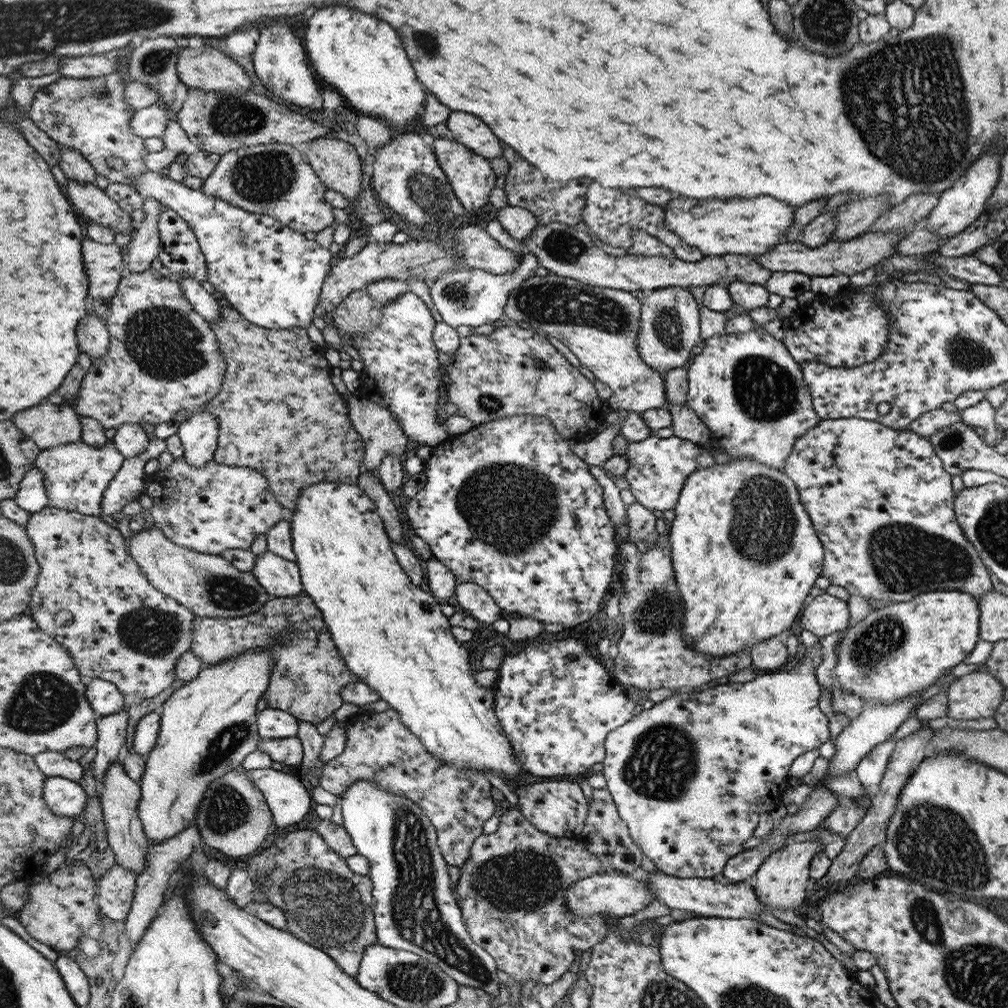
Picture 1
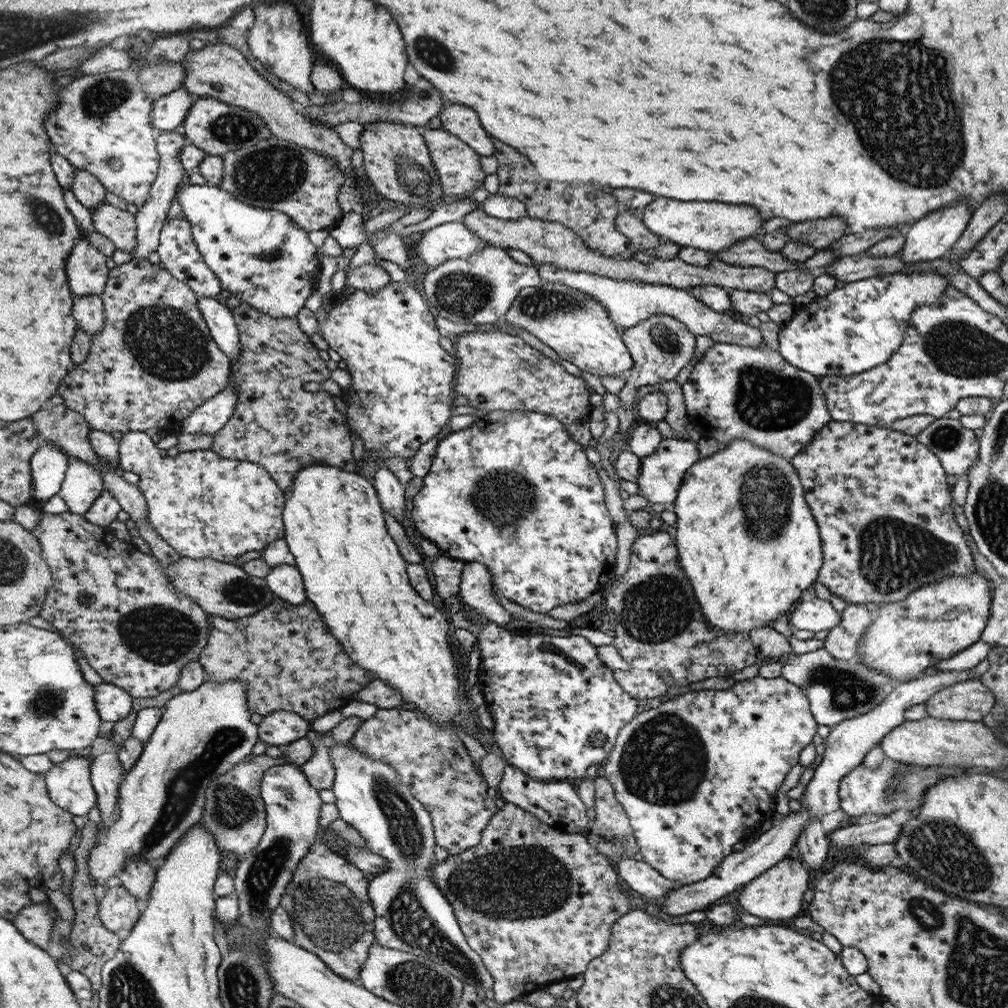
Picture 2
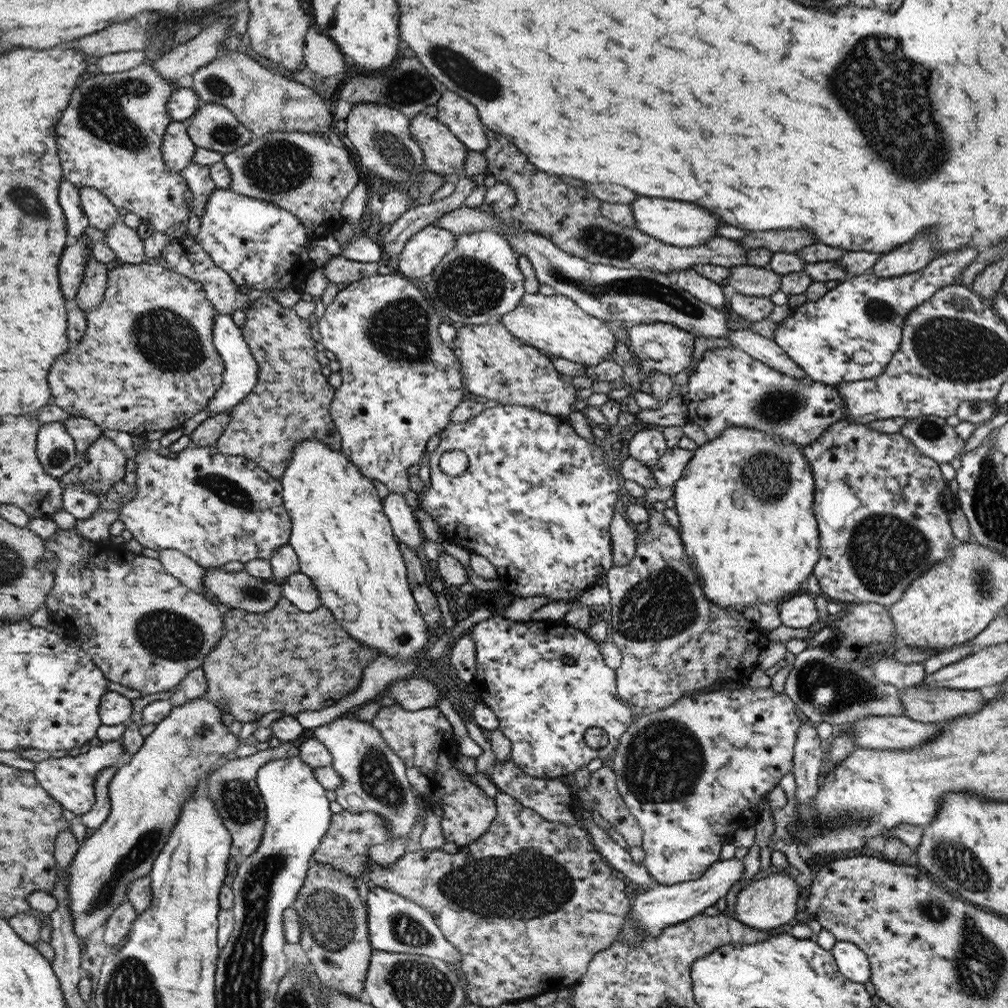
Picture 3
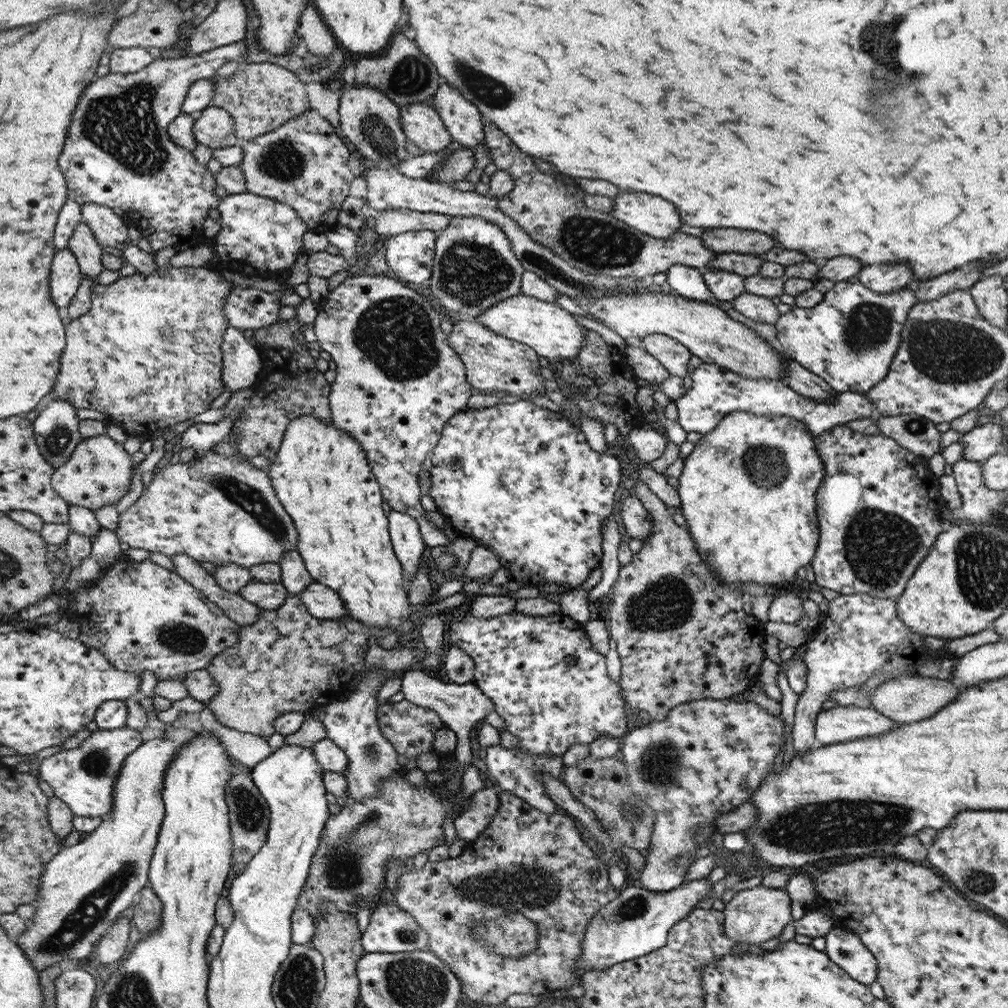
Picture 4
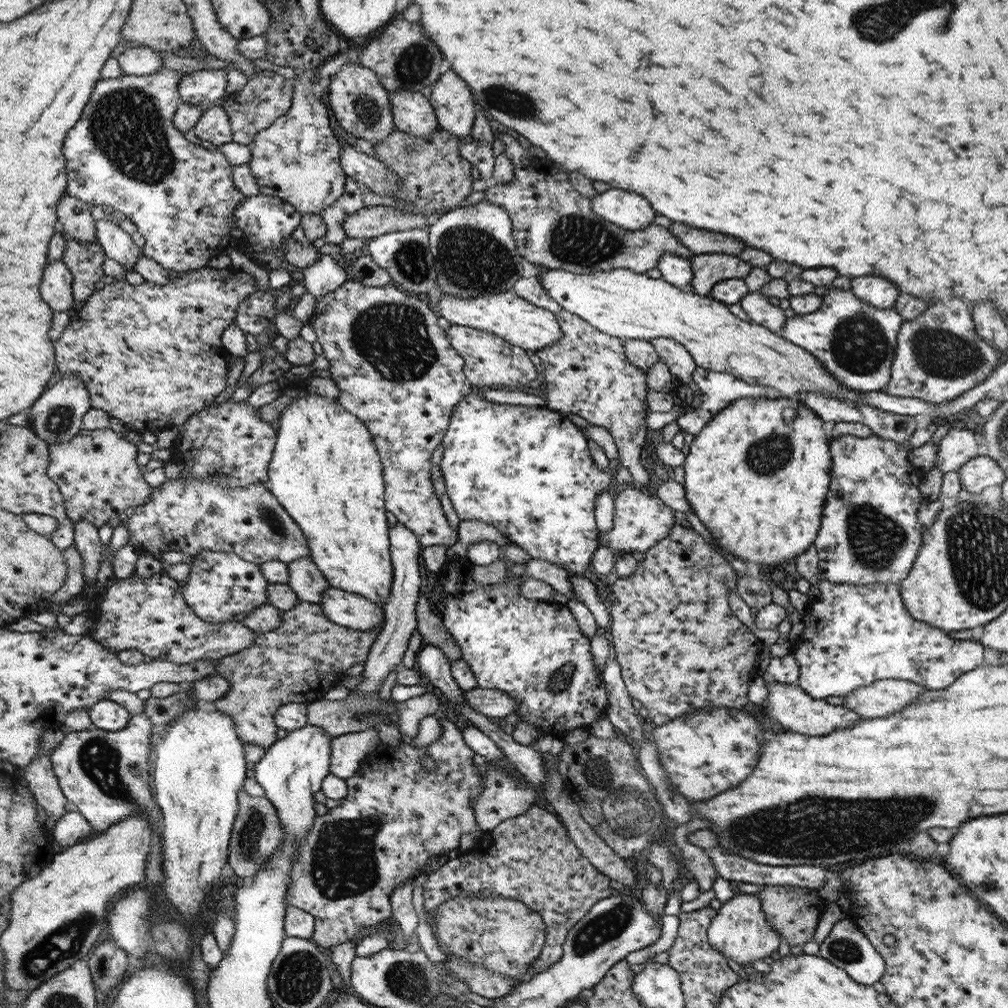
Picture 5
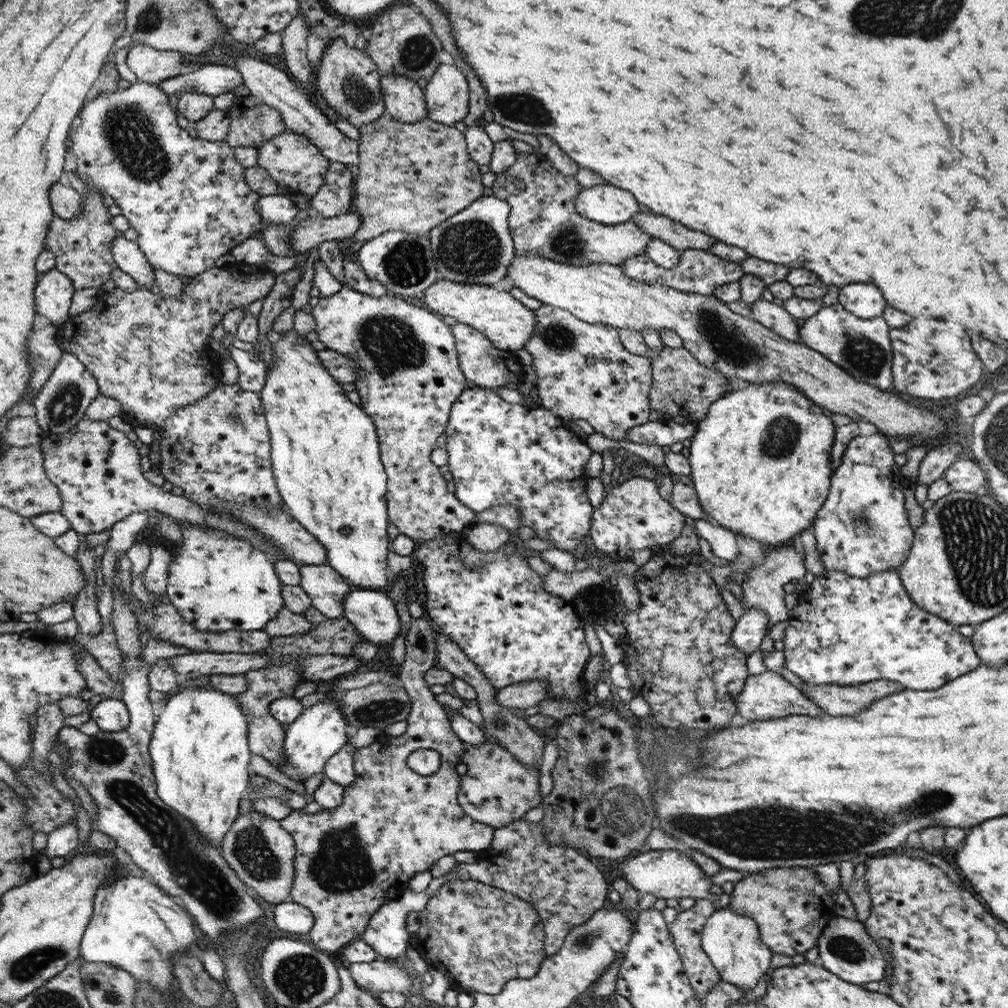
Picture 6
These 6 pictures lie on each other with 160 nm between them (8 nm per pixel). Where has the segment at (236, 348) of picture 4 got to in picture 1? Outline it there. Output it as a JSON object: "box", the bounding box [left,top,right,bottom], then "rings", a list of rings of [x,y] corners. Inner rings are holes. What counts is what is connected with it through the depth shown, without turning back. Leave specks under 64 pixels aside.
{"box":[177,277,223,468],"rings":[[[180,277],[177,280],[180,281],[181,287],[185,291],[185,296],[189,299],[190,304],[205,319],[214,324],[219,321],[221,308],[223,302],[216,300],[216,298],[208,293],[202,285],[192,277]],[[198,410],[180,424],[177,436],[183,446],[183,459],[192,468],[202,468],[213,460],[220,429],[209,412]]]}

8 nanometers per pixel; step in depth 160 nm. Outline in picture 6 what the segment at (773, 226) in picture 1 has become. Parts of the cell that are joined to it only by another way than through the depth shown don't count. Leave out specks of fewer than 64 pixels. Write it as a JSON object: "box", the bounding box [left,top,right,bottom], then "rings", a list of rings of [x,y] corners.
{"box":[575,183,640,224],"rings":[[[610,183],[592,188],[581,187],[575,196],[575,207],[582,216],[600,224],[622,224],[633,220],[640,211],[633,193]]]}

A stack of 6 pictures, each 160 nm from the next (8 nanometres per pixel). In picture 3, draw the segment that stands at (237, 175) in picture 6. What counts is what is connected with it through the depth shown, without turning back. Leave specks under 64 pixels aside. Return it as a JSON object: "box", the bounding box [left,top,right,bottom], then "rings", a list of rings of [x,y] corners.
{"box":[56,63,188,233],"rings":[[[146,63],[121,73],[97,72],[78,82],[56,128],[65,177],[78,190],[84,187],[100,189],[114,206],[137,214],[142,221],[151,222],[156,232],[163,233],[181,231],[188,221],[188,207],[184,203],[184,192],[188,189],[185,178],[182,173],[169,172],[165,168],[161,147],[166,127],[172,121],[167,102],[177,81],[162,78],[153,65]]]}

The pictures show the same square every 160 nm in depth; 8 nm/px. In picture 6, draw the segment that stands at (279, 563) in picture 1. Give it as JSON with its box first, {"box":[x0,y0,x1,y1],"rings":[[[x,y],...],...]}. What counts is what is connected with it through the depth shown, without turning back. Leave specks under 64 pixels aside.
{"box":[343,589,400,646],"rings":[[[353,589],[343,598],[343,616],[346,617],[361,634],[364,641],[377,646],[392,646],[400,632],[400,617],[393,600],[381,590]]]}

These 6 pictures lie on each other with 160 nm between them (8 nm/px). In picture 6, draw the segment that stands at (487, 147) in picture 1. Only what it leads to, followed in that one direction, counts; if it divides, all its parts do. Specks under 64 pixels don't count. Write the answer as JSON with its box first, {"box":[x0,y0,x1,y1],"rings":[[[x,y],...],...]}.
{"box":[425,64,468,126],"rings":[[[440,64],[425,90],[428,118],[456,126],[468,114],[468,83],[456,65]]]}

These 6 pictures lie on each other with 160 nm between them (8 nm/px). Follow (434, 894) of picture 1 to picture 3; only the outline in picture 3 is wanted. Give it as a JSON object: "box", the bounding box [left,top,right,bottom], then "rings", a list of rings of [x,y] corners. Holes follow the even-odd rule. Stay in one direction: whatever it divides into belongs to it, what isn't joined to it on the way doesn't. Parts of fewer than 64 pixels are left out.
{"box":[311,712,461,970],"rings":[[[354,712],[311,731],[333,755],[331,767],[340,775],[341,783],[335,790],[336,802],[343,810],[358,814],[376,812],[389,824],[392,841],[406,841],[412,832],[416,818],[426,819],[425,808],[420,808],[409,783],[405,761],[389,747],[389,744],[368,720],[359,720]],[[380,887],[369,890],[367,898],[369,936],[374,950],[437,958],[457,970],[461,964],[461,952],[446,938],[432,914],[426,908],[418,906],[416,902],[410,902],[408,898],[398,895]]]}

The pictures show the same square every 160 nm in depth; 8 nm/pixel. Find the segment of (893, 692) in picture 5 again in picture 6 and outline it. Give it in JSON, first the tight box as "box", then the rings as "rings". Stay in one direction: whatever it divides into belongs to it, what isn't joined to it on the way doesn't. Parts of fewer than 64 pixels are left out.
{"box":[804,680,905,716],"rings":[[[873,680],[852,686],[838,686],[836,684],[807,683],[804,694],[818,703],[826,715],[830,716],[856,716],[860,708],[866,708],[868,704],[902,692],[905,688],[902,684],[887,680]]]}

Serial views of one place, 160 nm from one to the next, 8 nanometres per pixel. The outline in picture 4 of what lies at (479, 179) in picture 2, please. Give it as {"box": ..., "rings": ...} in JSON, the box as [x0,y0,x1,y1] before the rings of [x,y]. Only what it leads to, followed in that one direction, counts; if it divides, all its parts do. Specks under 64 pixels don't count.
{"box":[400,102,455,153],"rings":[[[415,102],[400,109],[405,135],[424,153],[438,153],[448,146],[455,146],[440,113],[431,104]]]}

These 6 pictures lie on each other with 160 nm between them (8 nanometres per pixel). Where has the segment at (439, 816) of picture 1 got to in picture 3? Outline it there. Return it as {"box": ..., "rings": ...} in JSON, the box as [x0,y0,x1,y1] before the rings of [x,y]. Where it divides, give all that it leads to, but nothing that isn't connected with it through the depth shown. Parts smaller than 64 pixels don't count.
{"box":[370,703,497,848],"rings":[[[394,703],[381,707],[370,723],[381,732],[389,747],[405,761],[413,792],[421,796],[429,808],[443,808],[441,829],[446,842],[454,842],[462,848],[481,839],[489,830],[490,823],[497,818],[497,802],[494,802],[495,798],[486,796],[466,774],[452,768],[450,754],[454,748],[454,736],[450,721],[446,720],[441,709],[436,706],[410,711]]]}

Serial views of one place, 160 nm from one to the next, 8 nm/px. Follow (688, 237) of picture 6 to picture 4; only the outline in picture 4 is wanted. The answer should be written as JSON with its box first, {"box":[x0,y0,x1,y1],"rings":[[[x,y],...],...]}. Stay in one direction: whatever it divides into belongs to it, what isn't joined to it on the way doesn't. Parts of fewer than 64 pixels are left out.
{"box":[700,228,779,256],"rings":[[[739,228],[707,229],[700,238],[717,254],[735,252],[759,256],[779,246],[779,242],[769,234]]]}

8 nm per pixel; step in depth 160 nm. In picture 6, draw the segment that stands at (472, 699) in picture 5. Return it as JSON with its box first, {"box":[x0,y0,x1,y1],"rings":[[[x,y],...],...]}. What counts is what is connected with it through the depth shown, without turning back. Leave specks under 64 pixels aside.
{"box":[495,680,552,709],"rings":[[[545,680],[514,683],[495,692],[497,703],[512,709],[530,708],[548,698],[552,696],[549,696]]]}

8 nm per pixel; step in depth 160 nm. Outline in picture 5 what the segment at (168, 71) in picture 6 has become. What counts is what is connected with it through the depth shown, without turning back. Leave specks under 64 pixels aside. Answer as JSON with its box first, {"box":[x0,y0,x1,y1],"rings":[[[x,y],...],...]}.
{"box":[117,46,163,75],"rings":[[[146,46],[127,48],[117,61],[126,75],[149,75],[163,67],[158,51]]]}

